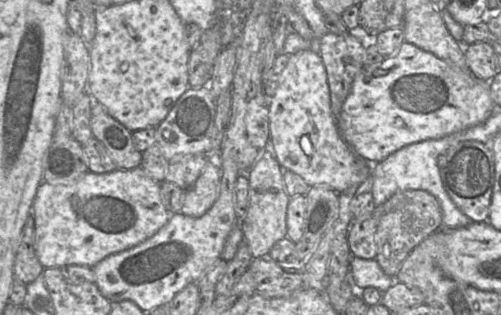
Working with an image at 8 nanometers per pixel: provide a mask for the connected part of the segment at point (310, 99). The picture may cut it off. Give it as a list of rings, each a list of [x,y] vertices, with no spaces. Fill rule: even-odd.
[[[301,50],[290,55],[282,71],[274,96],[269,103],[269,130],[274,156],[284,170],[290,170],[310,186],[327,187],[342,193],[351,187],[360,187],[371,174],[371,163],[355,154],[343,139],[332,114],[327,72],[319,54]]]

